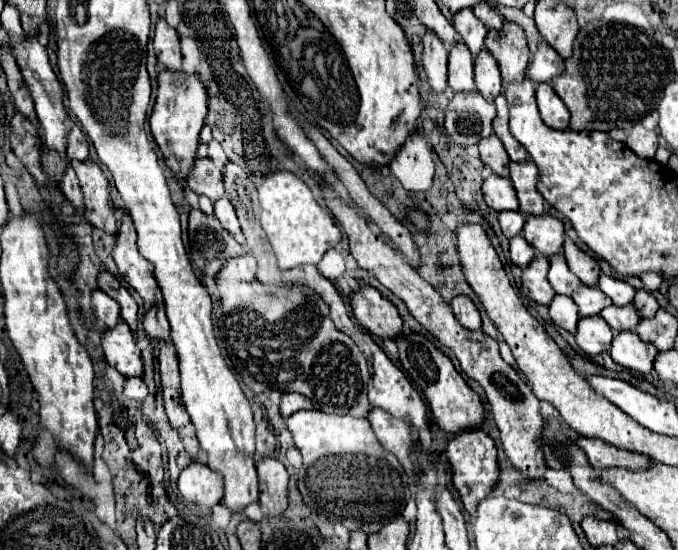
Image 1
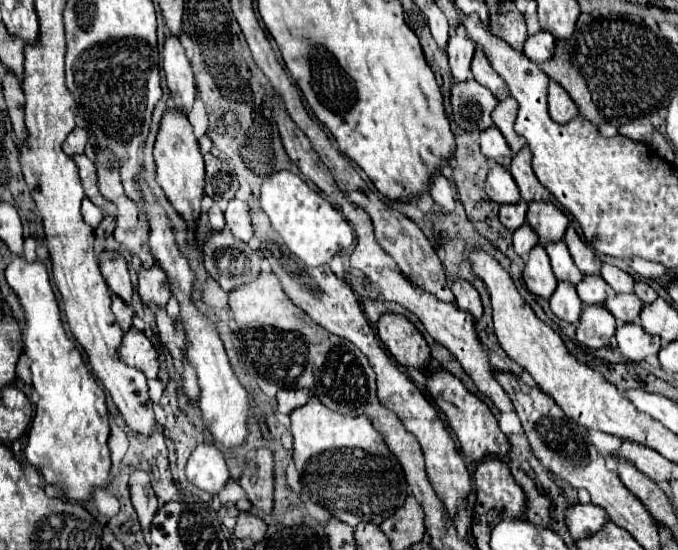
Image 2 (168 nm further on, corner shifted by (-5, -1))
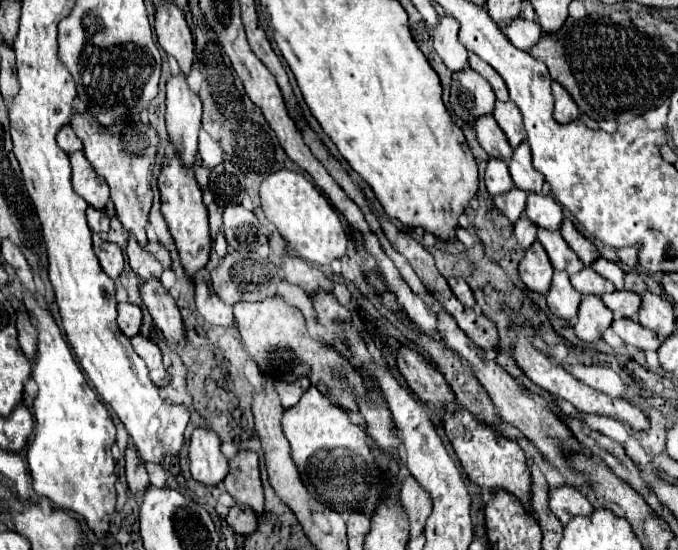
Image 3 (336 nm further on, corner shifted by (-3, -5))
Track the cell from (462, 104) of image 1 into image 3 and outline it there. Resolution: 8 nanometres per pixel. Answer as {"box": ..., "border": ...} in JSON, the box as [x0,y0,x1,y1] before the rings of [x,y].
{"box":[450,68,496,122],"border":[[[464,68],[462,72],[452,74],[450,106],[464,122],[474,122],[480,116],[490,114],[494,110],[494,102],[496,96],[492,88],[480,74],[476,74],[476,70]]]}

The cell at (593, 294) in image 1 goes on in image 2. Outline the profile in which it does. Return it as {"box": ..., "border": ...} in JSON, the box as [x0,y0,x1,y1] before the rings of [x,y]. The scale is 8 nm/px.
{"box":[576,276,614,306],"border":[[[584,276],[576,286],[576,292],[586,306],[602,306],[606,298],[612,298],[614,294],[614,290],[600,276]]]}

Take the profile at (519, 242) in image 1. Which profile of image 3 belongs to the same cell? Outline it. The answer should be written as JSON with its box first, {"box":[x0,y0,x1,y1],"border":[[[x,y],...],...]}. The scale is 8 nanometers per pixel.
{"box":[514,216,536,248],"border":[[[520,216],[514,222],[514,234],[518,238],[518,244],[522,248],[530,248],[530,244],[536,240],[536,226],[532,226],[532,222],[528,222],[528,216]]]}

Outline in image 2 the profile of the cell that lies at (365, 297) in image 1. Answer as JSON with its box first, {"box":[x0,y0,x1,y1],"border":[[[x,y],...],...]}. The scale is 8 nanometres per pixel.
{"box":[376,314,430,370],"border":[[[402,314],[380,316],[376,324],[380,340],[386,344],[390,354],[406,368],[424,370],[430,360],[430,348],[416,326]]]}

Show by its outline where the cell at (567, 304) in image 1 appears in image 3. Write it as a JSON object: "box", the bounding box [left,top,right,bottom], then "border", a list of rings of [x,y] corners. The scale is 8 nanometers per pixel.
{"box":[546,272,582,320],"border":[[[554,272],[546,300],[548,300],[548,308],[554,316],[564,318],[564,320],[574,320],[578,314],[582,294],[576,294],[576,290],[572,290],[568,274]]]}

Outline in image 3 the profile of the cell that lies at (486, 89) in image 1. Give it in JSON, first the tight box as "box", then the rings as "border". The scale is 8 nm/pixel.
{"box":[470,54,508,100],"border":[[[470,54],[470,66],[480,76],[484,76],[490,82],[490,86],[492,86],[492,90],[494,90],[494,94],[496,94],[498,100],[508,100],[508,88],[506,88],[504,80],[502,80],[502,76],[490,64],[486,64],[484,60],[480,60],[476,54]]]}

